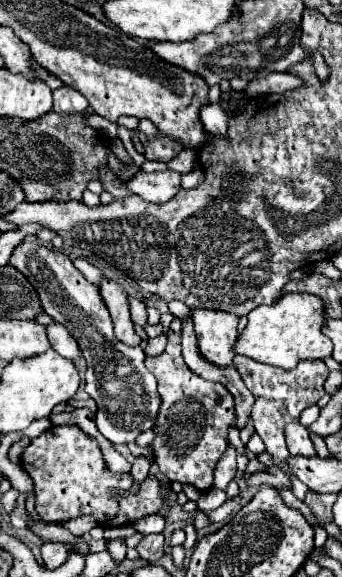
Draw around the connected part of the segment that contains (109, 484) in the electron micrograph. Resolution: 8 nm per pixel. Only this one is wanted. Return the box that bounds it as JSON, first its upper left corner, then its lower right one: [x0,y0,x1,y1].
[22,424,164,526]

